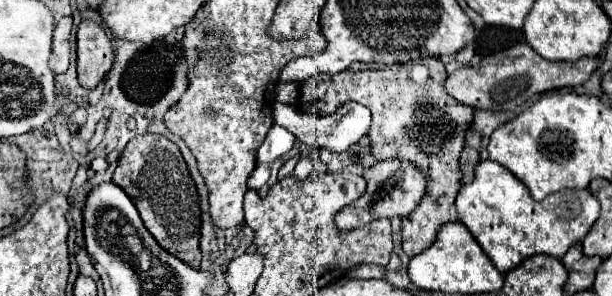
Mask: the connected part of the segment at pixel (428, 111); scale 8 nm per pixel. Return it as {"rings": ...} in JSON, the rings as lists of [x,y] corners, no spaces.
{"rings":[[[424,57],[394,69],[380,71],[352,71],[346,69],[336,75],[318,73],[308,81],[300,83],[302,95],[296,103],[306,113],[330,113],[346,101],[356,101],[372,111],[370,145],[378,161],[390,157],[402,157],[416,163],[428,179],[426,195],[412,215],[404,217],[402,249],[408,257],[414,257],[432,245],[440,225],[456,221],[454,199],[460,189],[460,151],[464,147],[464,133],[468,131],[474,109],[458,103],[444,91],[446,71],[440,59]]]}

